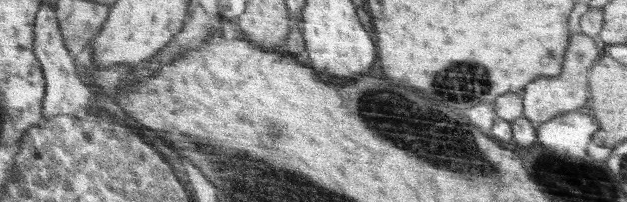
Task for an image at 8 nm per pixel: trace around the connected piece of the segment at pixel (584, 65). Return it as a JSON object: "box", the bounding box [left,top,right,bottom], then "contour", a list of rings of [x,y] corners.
{"box":[522,34,599,126],"contour":[[[575,34],[571,36],[575,42],[571,42],[571,54],[567,54],[567,64],[562,73],[555,77],[539,77],[522,90],[522,116],[528,118],[535,126],[550,121],[551,118],[560,114],[575,111],[581,106],[585,107],[585,102],[589,100],[589,90],[587,90],[587,76],[591,72],[591,66],[595,64],[599,50],[595,48],[595,42],[586,34]]]}

